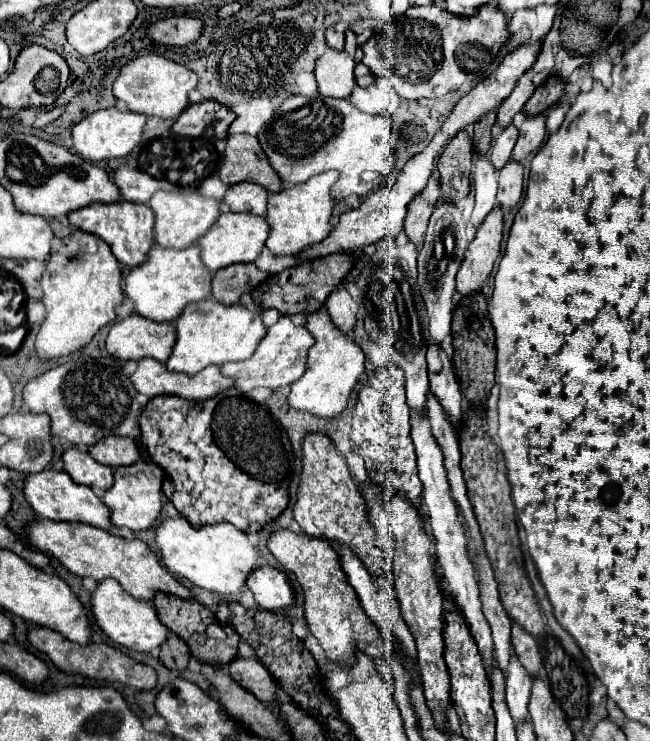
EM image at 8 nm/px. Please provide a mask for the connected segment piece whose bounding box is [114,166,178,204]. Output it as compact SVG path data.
M120 166L114 174L114 182L120 188L120 194L124 200L140 202L140 204L148 204L152 194L158 190L176 190L178 188L166 180L156 180L150 174L138 170L138 168L130 168L130 166Z

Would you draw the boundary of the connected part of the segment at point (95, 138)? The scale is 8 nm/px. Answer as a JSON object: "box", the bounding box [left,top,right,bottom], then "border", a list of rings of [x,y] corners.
{"box":[72,108,146,162],"border":[[[106,108],[106,110],[96,110],[90,116],[86,116],[82,122],[78,122],[72,128],[72,142],[74,150],[90,160],[90,162],[100,162],[100,160],[110,160],[110,158],[120,158],[126,156],[142,138],[142,128],[146,124],[144,114],[136,112],[120,112],[116,108]]]}

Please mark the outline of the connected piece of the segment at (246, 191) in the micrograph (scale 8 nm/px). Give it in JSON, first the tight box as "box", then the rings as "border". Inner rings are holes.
{"box":[224,182,268,214],"border":[[[238,182],[228,188],[224,194],[224,204],[234,212],[252,212],[252,214],[266,214],[266,198],[268,192],[256,182]]]}

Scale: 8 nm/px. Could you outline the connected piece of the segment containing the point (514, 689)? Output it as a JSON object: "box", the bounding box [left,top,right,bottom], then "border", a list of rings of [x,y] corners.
{"box":[506,656,532,722],"border":[[[512,656],[508,664],[508,676],[506,676],[506,704],[516,722],[528,718],[528,692],[530,690],[532,690],[530,674],[524,670],[518,658]]]}

